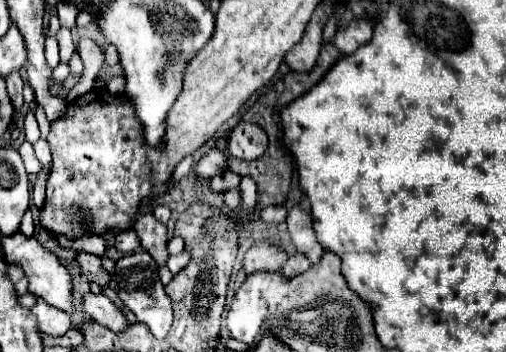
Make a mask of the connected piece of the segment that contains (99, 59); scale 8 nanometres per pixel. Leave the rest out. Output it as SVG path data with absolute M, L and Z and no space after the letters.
M83 37L79 43L79 55L83 59L84 71L80 80L67 94L68 102L75 101L78 97L93 90L93 81L97 79L97 73L105 65L105 49L87 37Z

